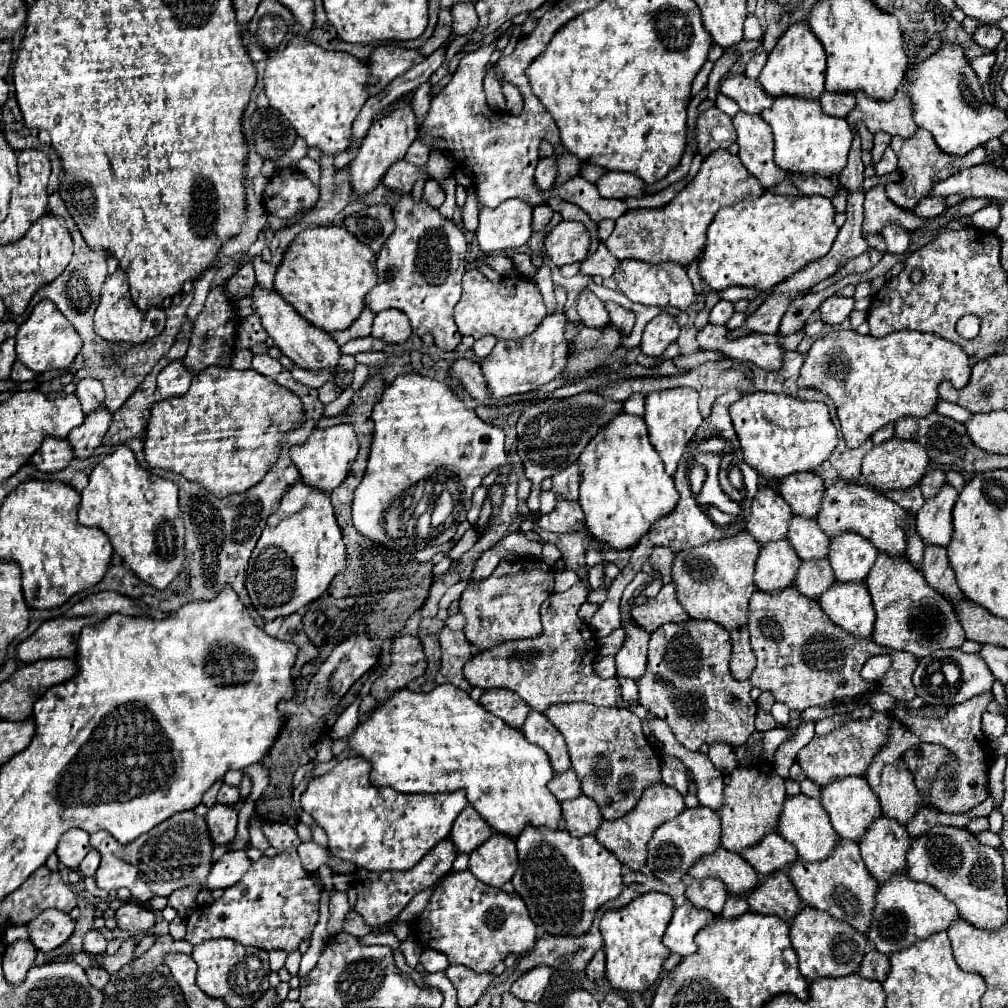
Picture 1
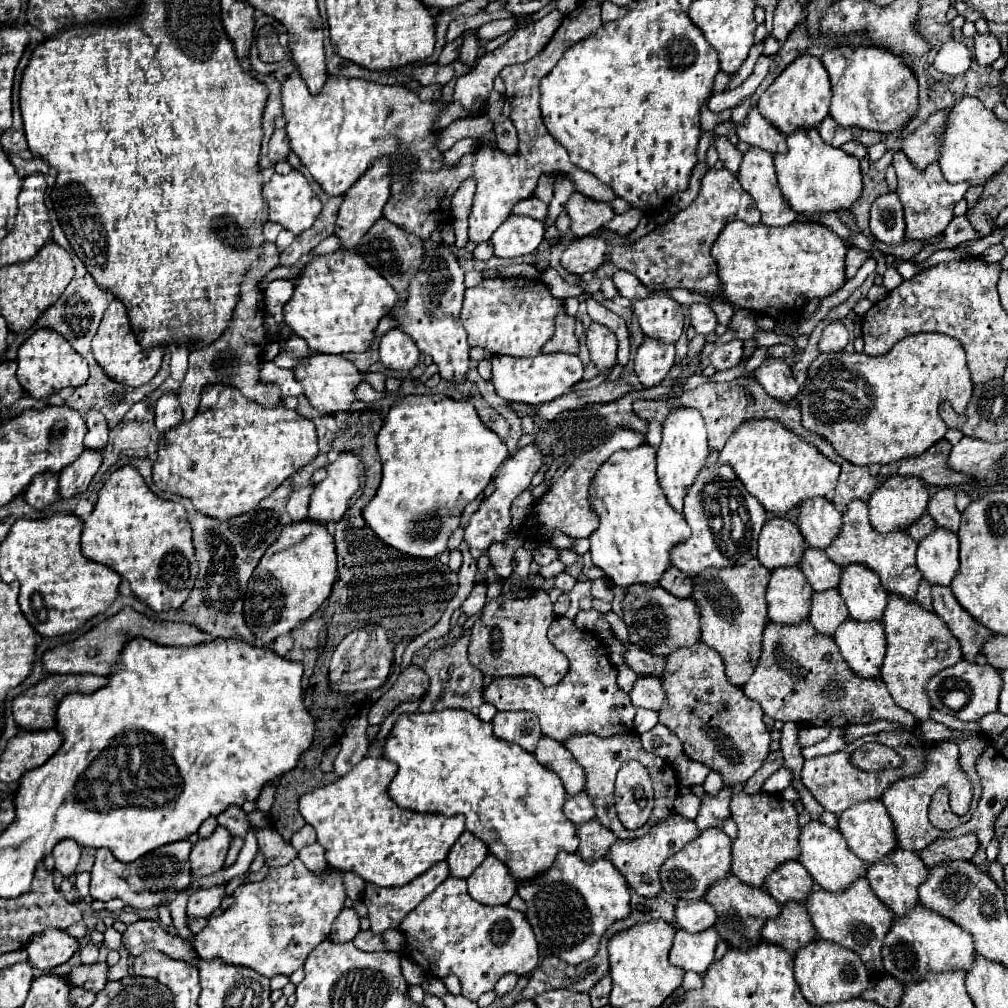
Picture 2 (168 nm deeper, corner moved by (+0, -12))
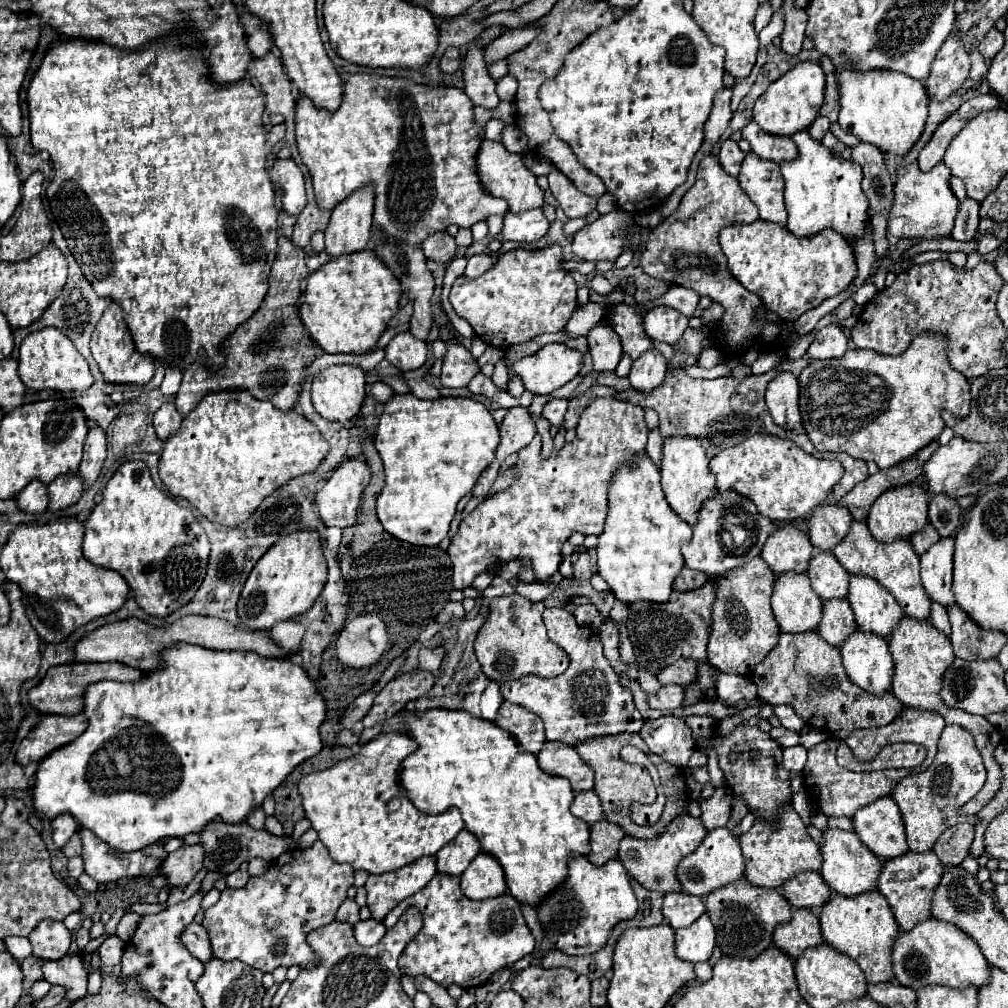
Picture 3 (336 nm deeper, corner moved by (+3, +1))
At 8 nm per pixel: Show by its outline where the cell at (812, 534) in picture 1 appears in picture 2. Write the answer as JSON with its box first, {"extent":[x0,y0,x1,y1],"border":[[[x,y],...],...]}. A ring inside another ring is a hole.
{"extent":[799,546,841,592],"border":[[[807,546],[803,552],[803,558],[799,562],[799,568],[805,574],[811,588],[817,592],[837,588],[837,584],[839,584],[841,566],[833,564],[823,550]]]}

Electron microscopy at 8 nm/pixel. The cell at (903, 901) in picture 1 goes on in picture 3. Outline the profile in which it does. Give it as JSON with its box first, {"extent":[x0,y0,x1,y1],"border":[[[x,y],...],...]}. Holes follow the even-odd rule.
{"extent":[894,919,990,989],"border":[[[928,919],[926,923],[920,923],[908,933],[900,933],[894,943],[894,975],[900,985],[922,989],[928,985],[944,985],[954,989],[966,989],[966,987],[984,987],[990,983],[990,963],[978,949],[976,941],[970,939],[966,933],[958,931],[946,921]]]}

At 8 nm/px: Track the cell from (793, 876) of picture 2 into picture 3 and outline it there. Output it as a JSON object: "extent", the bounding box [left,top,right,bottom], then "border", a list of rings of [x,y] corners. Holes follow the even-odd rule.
{"extent":[782,873,832,911],"border":[[[800,873],[782,887],[782,893],[792,907],[812,911],[818,911],[822,905],[826,905],[832,895],[820,873]]]}

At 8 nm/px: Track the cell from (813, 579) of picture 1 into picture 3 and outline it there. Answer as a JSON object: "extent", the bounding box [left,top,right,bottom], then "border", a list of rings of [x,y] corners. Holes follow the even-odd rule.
{"extent":[818,601,856,647],"border":[[[824,601],[824,615],[818,633],[826,643],[842,647],[842,643],[856,631],[854,613],[848,601]]]}

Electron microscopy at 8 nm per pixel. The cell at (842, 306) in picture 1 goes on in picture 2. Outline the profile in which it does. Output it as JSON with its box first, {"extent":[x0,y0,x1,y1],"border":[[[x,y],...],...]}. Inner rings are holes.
{"extent":[819,320,849,352],"border":[[[835,320],[825,326],[821,340],[819,340],[819,350],[821,352],[841,352],[849,340],[849,332],[841,320]]]}

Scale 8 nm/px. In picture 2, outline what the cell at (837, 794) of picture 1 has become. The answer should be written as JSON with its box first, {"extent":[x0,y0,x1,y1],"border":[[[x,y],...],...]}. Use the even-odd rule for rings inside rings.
{"extent":[839,800,897,862],"border":[[[867,800],[867,802],[857,802],[855,806],[849,806],[845,812],[839,814],[839,832],[849,844],[849,850],[857,854],[863,862],[877,862],[881,860],[887,852],[897,848],[895,832],[891,818],[883,806],[881,800]]]}

